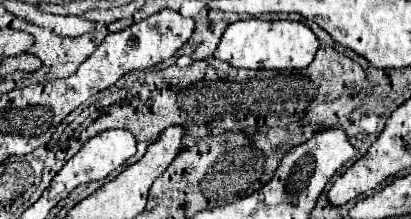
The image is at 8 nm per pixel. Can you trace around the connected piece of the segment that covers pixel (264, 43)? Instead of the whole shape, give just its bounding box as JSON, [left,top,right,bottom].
[216,20,318,70]

